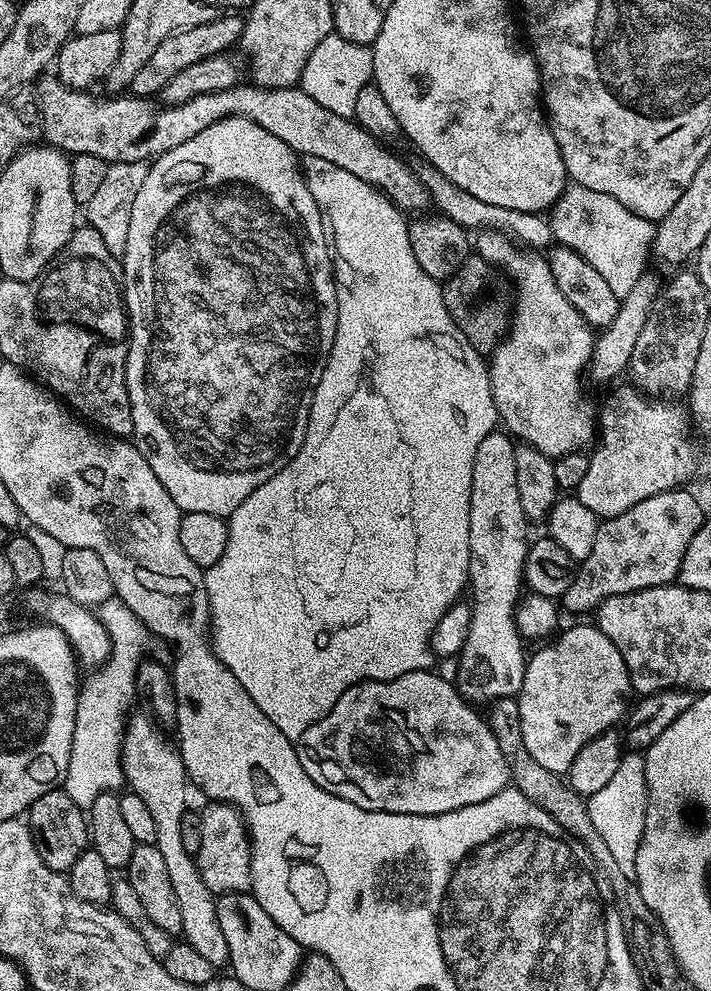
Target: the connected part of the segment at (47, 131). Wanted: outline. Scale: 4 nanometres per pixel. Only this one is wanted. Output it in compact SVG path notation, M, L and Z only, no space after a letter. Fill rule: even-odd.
M52 74L41 75L35 88L42 136L51 147L72 156L94 154L94 158L102 158L109 164L151 162L182 146L182 142L190 142L190 138L202 134L206 126L214 126L214 122L222 122L228 116L241 116L262 126L262 130L270 130L274 138L282 138L297 157L317 156L320 159L317 161L338 166L367 184L375 185L405 214L423 213L420 211L430 204L419 175L386 152L377 137L371 136L355 119L340 115L327 104L314 102L314 98L298 86L262 88L241 82L225 92L198 94L198 98L190 98L190 102L164 104L160 108L155 108L151 99L131 94L116 94L108 98L112 100L99 100L91 91L68 88Z

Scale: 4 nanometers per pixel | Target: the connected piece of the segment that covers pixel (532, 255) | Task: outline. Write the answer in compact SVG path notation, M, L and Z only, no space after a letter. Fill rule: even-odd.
M484 230L477 236L480 237L475 237L474 248L478 255L487 264L499 268L509 281L514 282L512 323L507 337L491 352L488 364L490 390L494 394L499 423L517 441L529 444L542 454L553 458L585 451L597 439L598 416L593 409L591 412L580 405L580 375L585 375L588 361L592 358L597 333L591 324L584 321L582 314L578 314L578 310L570 306L566 294L558 290L558 282L554 282L554 274L550 274L547 259L539 251L525 250L500 230Z

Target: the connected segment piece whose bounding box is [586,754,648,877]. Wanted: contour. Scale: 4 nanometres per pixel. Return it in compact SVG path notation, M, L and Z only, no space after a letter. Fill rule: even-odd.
M621 755L618 770L614 770L614 778L610 778L610 782L606 782L606 786L602 786L602 790L598 790L598 794L587 797L586 803L590 810L590 819L594 821L594 827L598 830L598 834L602 834L602 838L606 841L606 846L610 849L610 854L614 854L614 859L618 862L622 874L635 877L636 855L638 854L638 846L642 842L644 823L646 822L646 806L648 805L646 766L644 765L643 755Z

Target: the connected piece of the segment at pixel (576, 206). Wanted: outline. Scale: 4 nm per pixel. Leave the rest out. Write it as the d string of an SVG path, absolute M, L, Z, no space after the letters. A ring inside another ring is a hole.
M569 183L552 205L547 222L553 241L582 254L582 258L586 258L586 262L602 274L606 286L610 286L610 294L620 301L630 294L630 290L634 290L638 278L645 275L644 266L650 261L652 251L653 221L626 210L618 198L598 194L598 190L589 190L581 184Z

